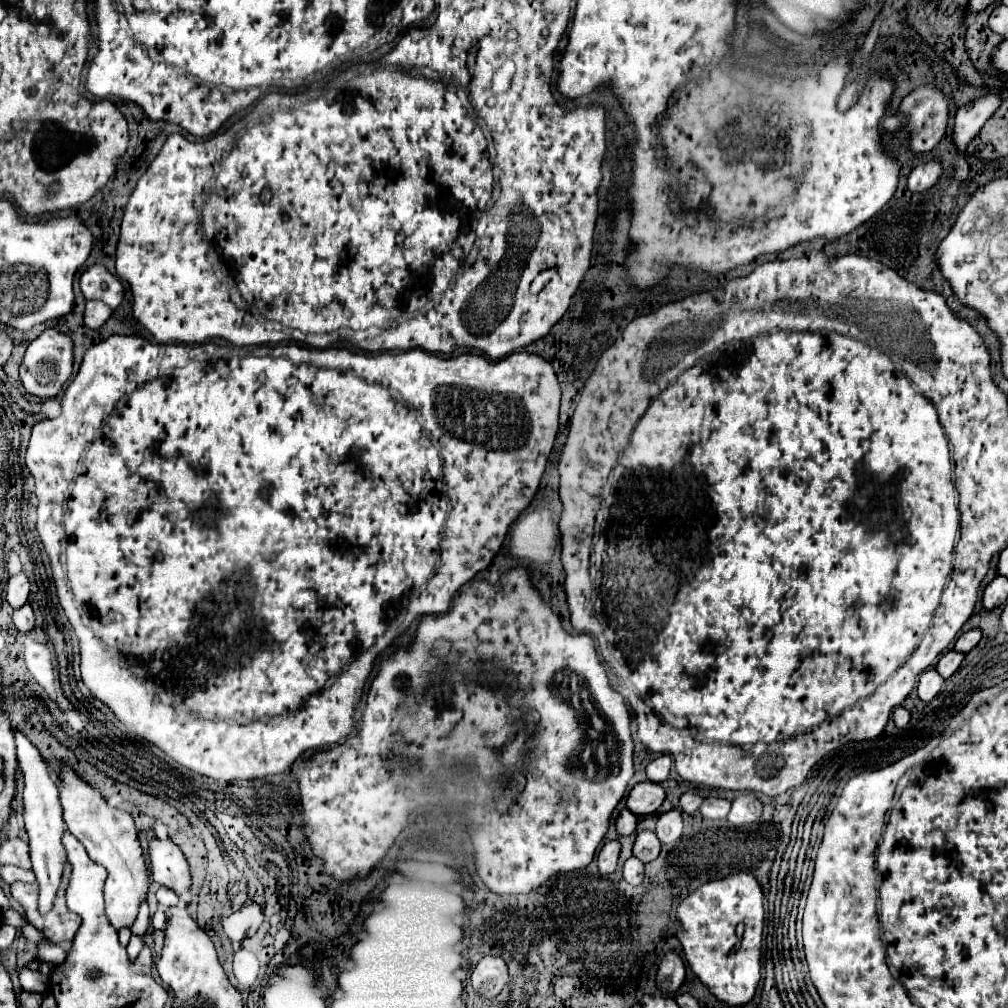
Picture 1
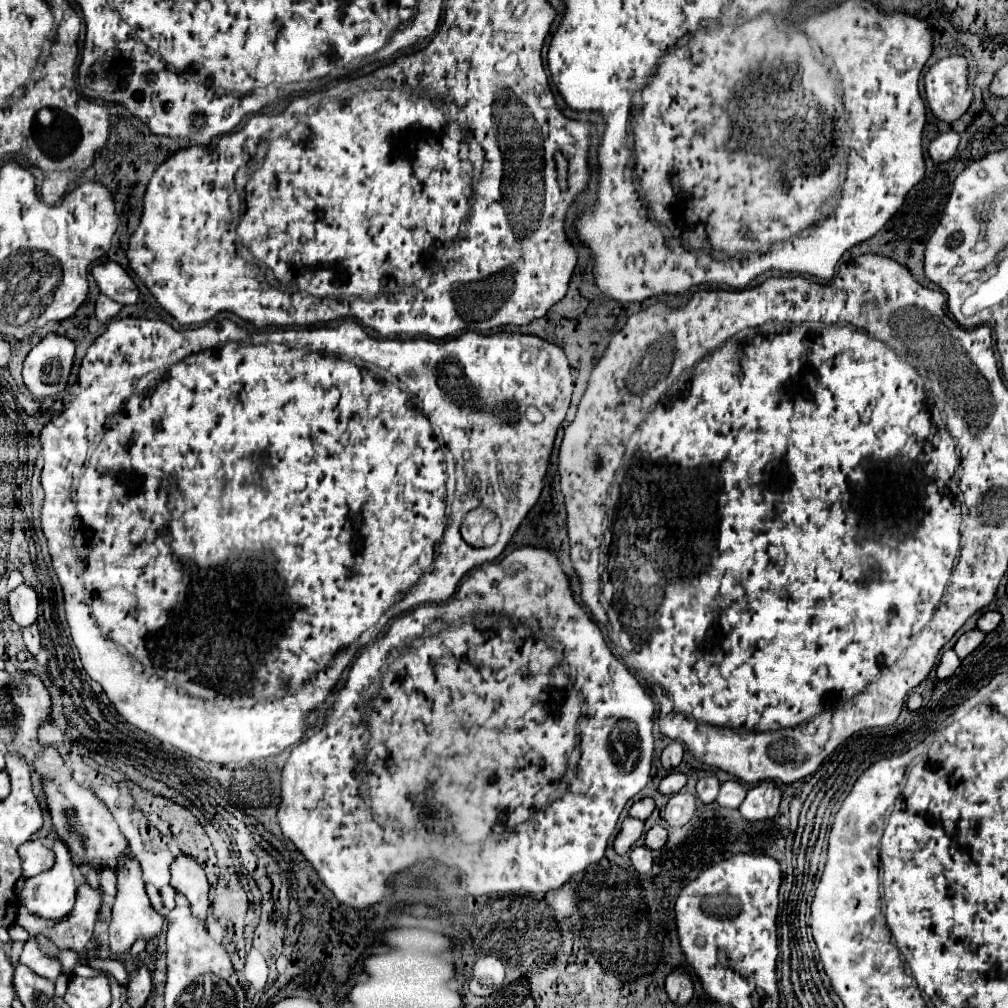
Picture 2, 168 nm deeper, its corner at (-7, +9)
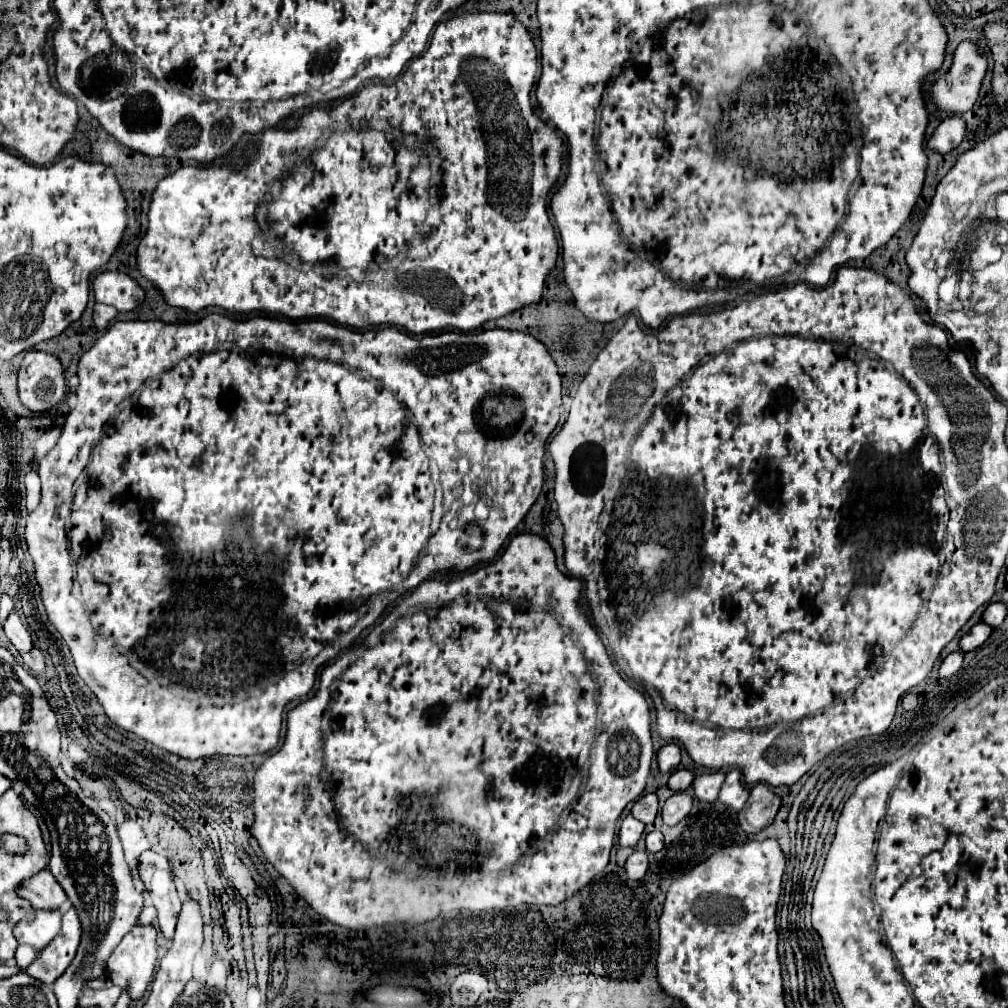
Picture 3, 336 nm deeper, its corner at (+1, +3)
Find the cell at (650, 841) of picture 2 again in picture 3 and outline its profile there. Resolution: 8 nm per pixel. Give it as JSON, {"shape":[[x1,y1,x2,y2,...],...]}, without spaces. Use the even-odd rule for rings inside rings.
{"shape":[[650,832,646,836,646,848,648,848,648,852,658,852,658,850,662,850,662,846,664,846,662,832]]}

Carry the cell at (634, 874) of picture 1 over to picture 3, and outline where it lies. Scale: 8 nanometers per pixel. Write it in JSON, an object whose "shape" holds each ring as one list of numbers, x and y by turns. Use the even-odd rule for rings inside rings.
{"shape":[[632,852,626,860,626,874,632,880,642,880,648,870,648,856,646,852]]}

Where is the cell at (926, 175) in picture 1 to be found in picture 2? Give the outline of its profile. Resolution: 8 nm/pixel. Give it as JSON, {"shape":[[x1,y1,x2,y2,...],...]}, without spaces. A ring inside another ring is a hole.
{"shape":[[950,130,950,132,944,132,938,138,934,138,930,142,928,152,930,152,934,162,946,162,946,160,950,160,954,156,958,144,960,144,960,134]]}

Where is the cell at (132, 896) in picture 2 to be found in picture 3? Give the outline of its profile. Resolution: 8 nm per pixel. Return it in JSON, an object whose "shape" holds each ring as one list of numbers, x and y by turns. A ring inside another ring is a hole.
{"shape":[[134,926,106,962,108,978,120,988,128,986,132,1000,146,992,154,976,158,956,156,934,154,926]]}

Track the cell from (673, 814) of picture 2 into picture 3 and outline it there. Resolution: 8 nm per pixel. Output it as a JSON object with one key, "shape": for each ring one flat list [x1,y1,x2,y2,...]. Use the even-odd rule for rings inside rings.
{"shape":[[678,792,678,794,672,794,664,806,662,806,662,820,668,824,668,826,674,826,678,824,680,820,684,820,688,816,692,808,692,796,684,794,684,792]]}

